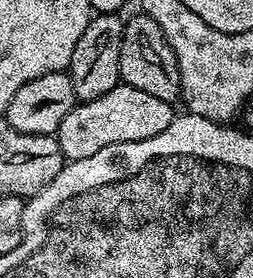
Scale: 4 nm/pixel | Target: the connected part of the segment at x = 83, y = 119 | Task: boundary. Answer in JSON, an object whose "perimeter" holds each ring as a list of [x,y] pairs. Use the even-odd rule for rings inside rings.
{"perimeter":[[[121,82],[114,86],[114,90],[106,90],[102,98],[76,103],[70,114],[62,118],[62,126],[58,126],[54,135],[65,161],[90,158],[90,154],[98,154],[98,150],[106,150],[106,146],[138,142],[154,138],[154,134],[162,134],[174,119],[172,108],[169,101],[153,98],[143,90],[134,90],[134,86]]]}

